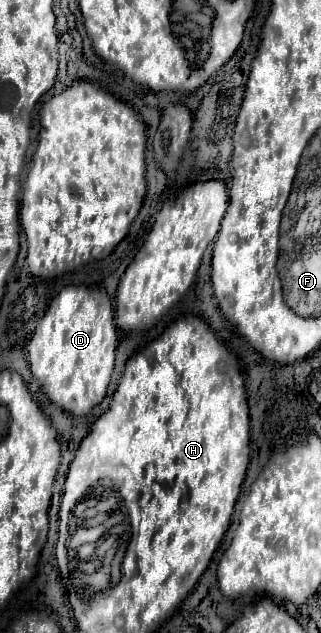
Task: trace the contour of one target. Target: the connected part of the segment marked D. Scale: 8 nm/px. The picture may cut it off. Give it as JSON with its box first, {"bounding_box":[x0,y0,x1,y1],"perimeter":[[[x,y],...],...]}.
{"bounding_box":[28,286,116,418],"perimeter":[[[66,286],[40,318],[28,344],[28,362],[42,392],[64,412],[86,418],[108,390],[116,358],[114,312],[106,292],[86,286]]]}

